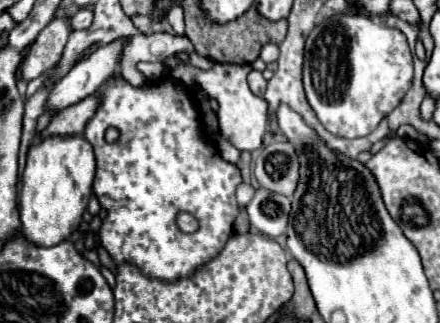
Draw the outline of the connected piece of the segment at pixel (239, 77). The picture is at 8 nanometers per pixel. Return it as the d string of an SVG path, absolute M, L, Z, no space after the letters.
M183 63L171 71L171 77L175 81L183 81L183 85L189 85L195 79L209 97L215 97L219 101L219 111L217 111L219 131L239 151L259 149L263 143L263 137L267 133L267 125L269 125L269 115L267 115L269 105L263 97L257 97L251 93L251 89L247 85L247 71L249 69L245 69L243 65L223 65L223 63L215 63L213 69L209 69L209 71L201 71L189 63Z

